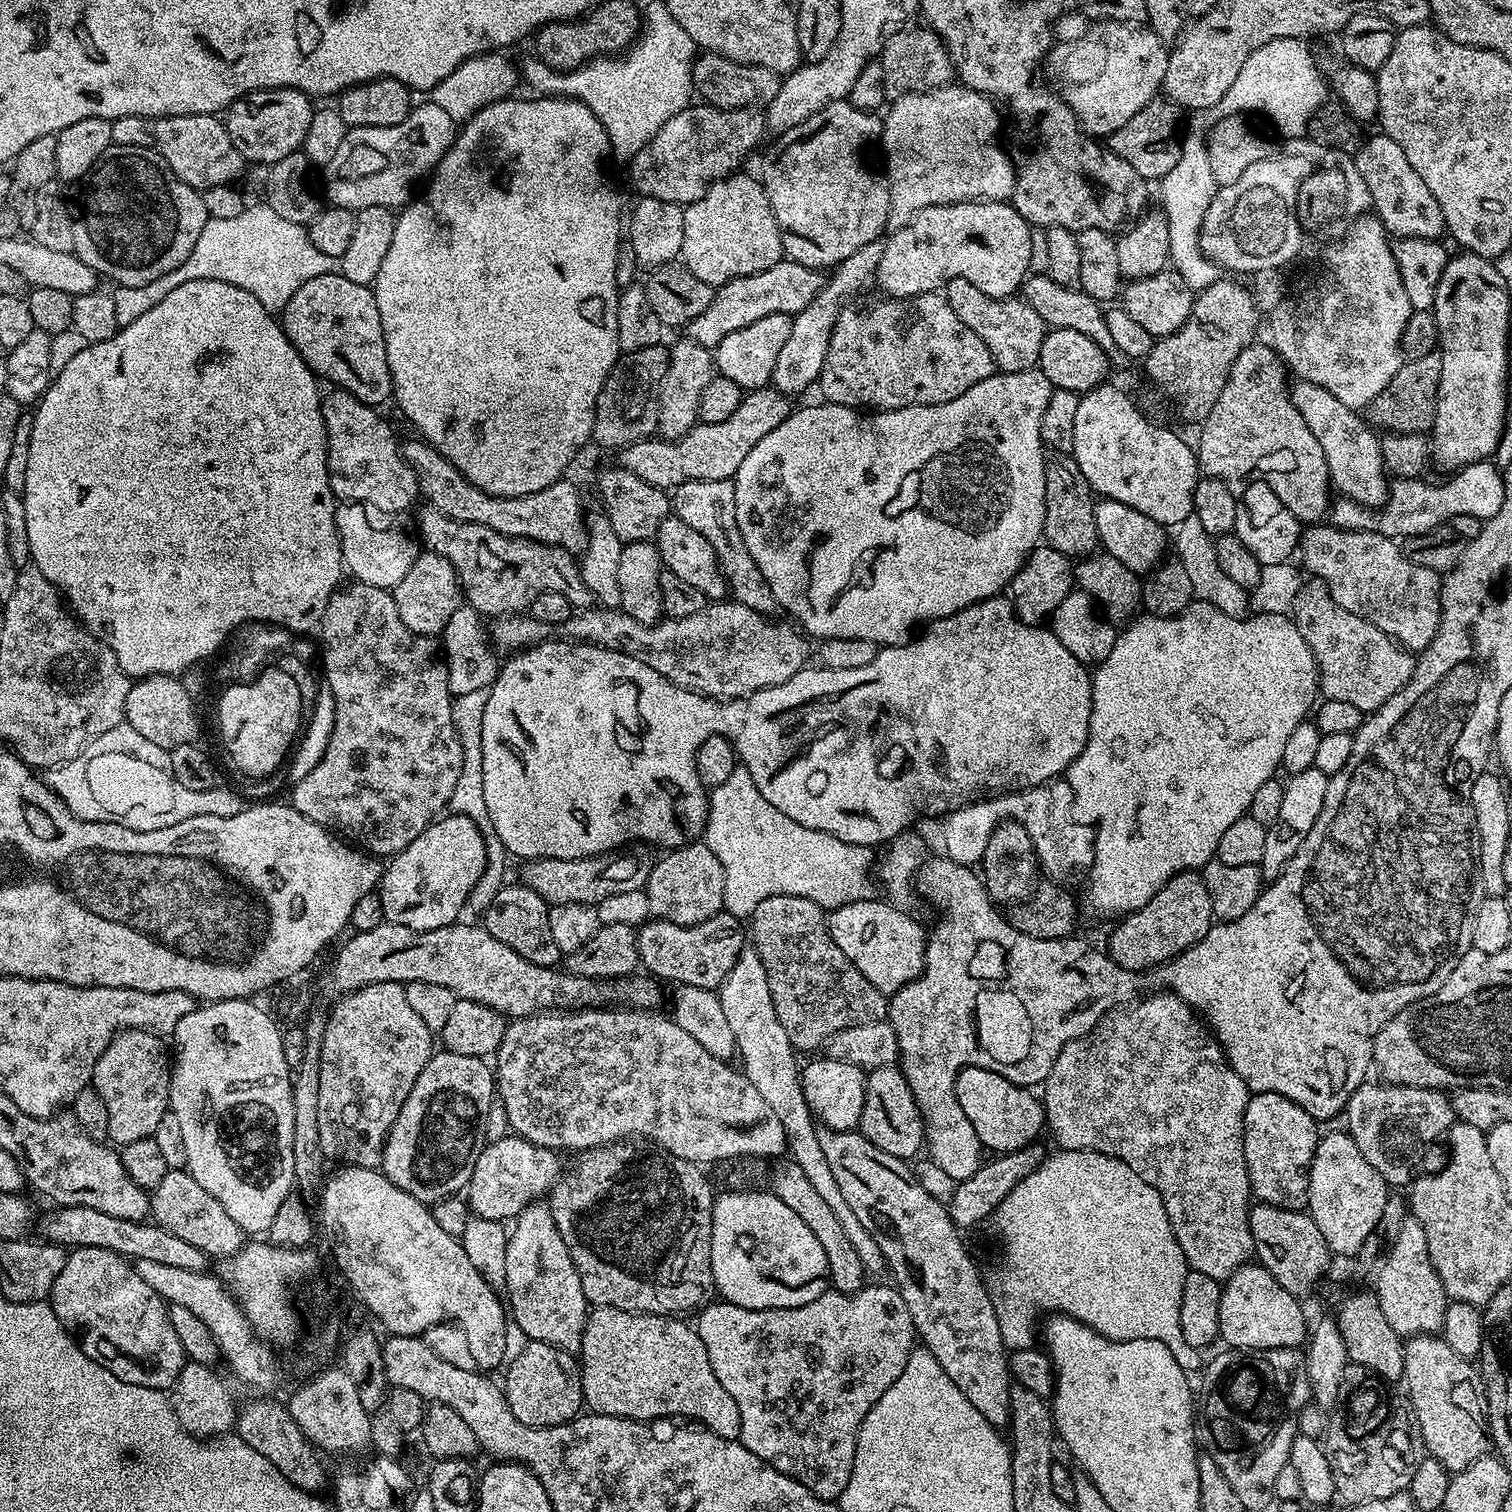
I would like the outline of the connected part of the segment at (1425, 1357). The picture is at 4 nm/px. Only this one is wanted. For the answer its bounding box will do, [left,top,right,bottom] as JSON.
[1404,1334,1490,1474]

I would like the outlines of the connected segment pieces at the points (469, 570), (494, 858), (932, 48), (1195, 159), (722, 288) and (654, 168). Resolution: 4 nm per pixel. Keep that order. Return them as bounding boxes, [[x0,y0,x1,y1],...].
[[416,506,594,617],[449,687,508,918],[878,26,954,98],[1159,128,1218,290],[686,258,825,350],[628,102,766,206]]

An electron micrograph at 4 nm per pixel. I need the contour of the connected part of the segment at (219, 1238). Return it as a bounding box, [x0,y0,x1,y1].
[150,1170,246,1258]

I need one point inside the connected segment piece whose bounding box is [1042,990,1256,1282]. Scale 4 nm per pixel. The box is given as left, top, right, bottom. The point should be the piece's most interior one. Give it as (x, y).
(1151, 1086)

